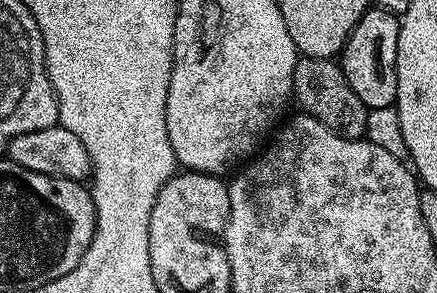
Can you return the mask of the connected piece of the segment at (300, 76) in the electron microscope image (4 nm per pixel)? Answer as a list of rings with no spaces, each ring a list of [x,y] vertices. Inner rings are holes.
[[[299,56],[294,68],[294,91],[296,101],[302,104],[301,112],[316,118],[324,127],[336,131],[341,137],[362,139],[366,137],[368,110],[365,103],[352,91],[337,60],[324,57]]]

